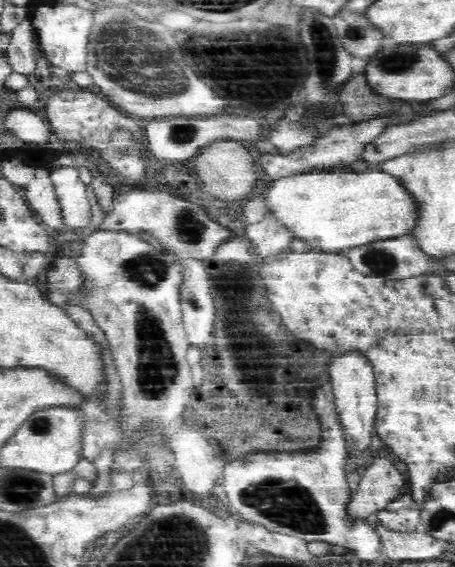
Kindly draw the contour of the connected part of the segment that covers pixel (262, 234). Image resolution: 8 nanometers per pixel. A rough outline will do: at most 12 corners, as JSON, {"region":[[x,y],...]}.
{"region":[[267,212],[243,235],[256,245],[260,262],[290,249],[294,231]]}

